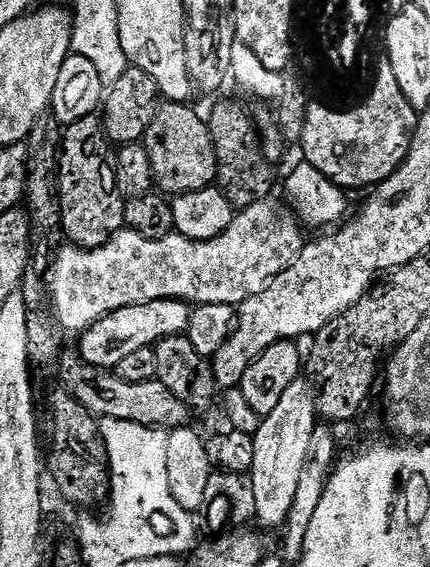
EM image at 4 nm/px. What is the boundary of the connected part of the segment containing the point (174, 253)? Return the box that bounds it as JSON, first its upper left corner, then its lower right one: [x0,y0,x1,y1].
[50,197,304,333]

